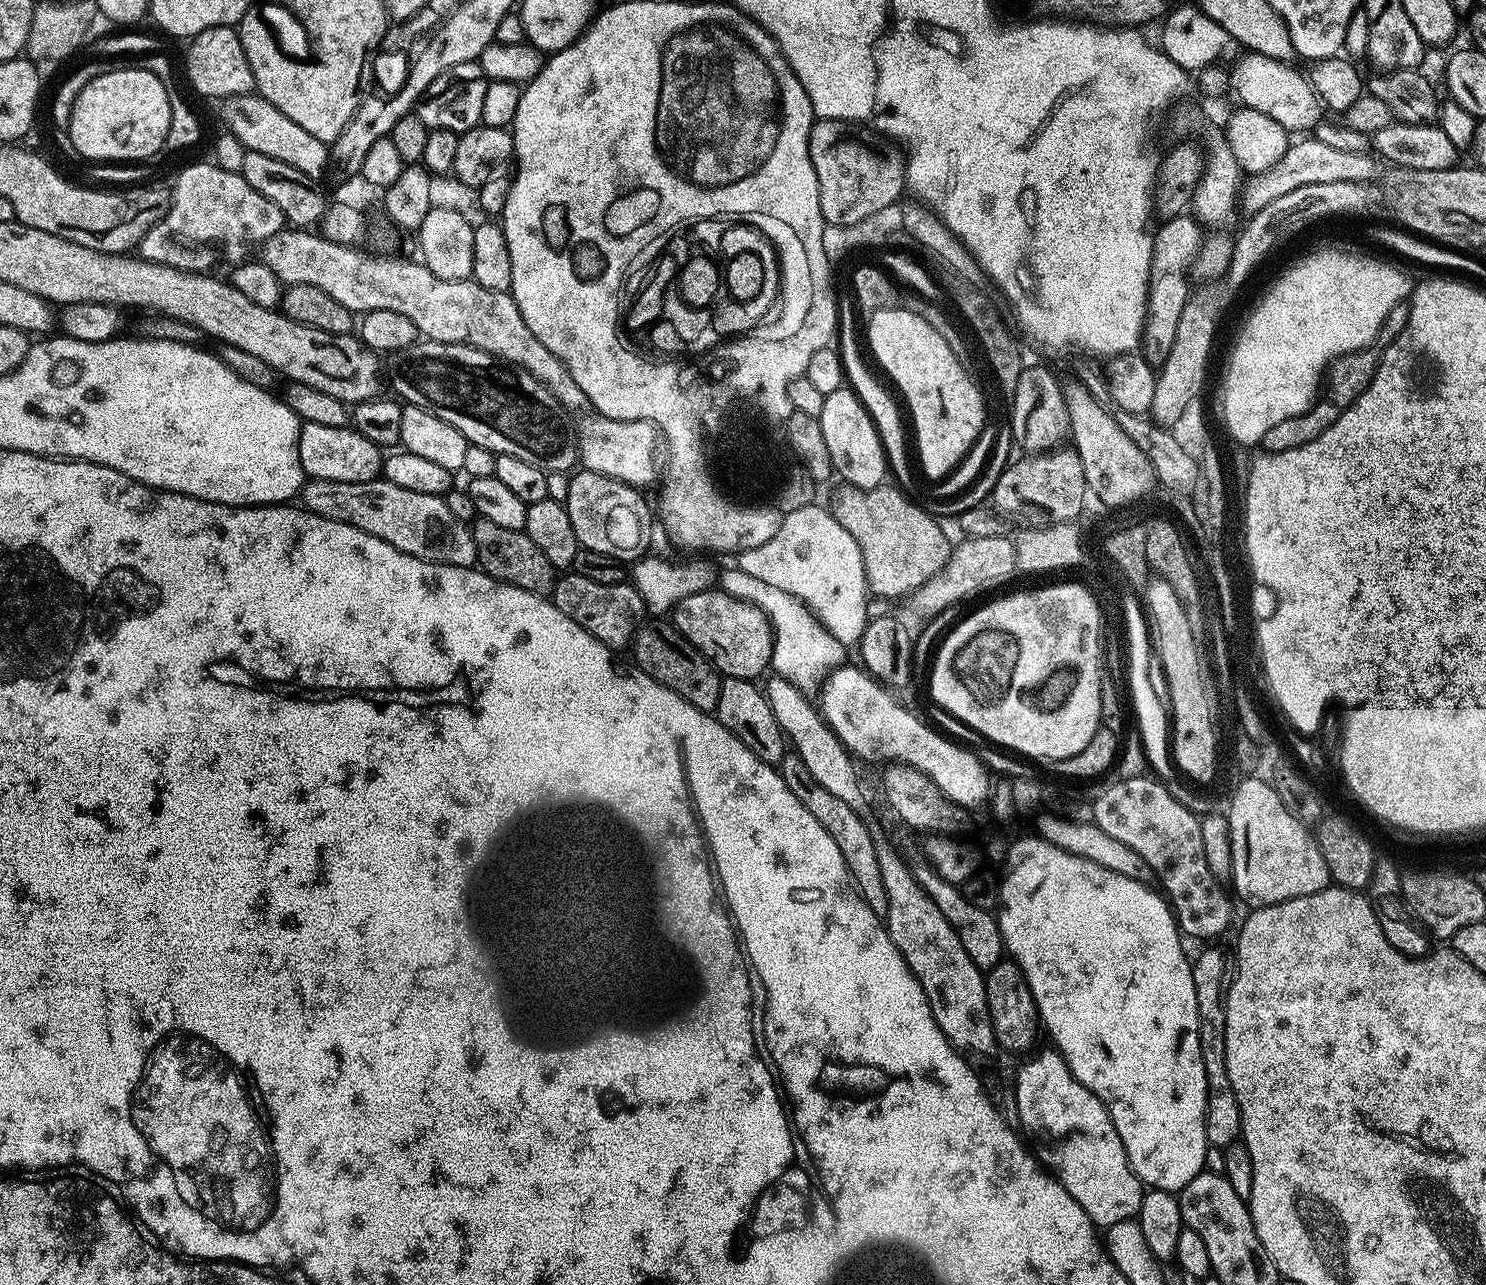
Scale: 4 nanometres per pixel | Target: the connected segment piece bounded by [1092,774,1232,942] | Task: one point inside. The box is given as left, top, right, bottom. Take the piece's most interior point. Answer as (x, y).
(1143, 814)

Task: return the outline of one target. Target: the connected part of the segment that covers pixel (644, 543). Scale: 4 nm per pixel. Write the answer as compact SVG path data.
M577 471L568 481L566 507L580 547L598 550L598 554L613 556L621 562L635 562L643 557L652 544L652 512L644 495L641 489L606 474Z

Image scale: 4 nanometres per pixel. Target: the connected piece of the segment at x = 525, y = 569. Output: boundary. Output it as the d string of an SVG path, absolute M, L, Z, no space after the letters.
M476 516L470 527L476 559L486 575L503 584L518 586L518 590L526 590L530 594L547 597L551 593L558 579L558 569L546 558L546 554L542 554L542 550L538 550L538 546L534 546L534 541L528 535L523 531L505 530L485 516Z

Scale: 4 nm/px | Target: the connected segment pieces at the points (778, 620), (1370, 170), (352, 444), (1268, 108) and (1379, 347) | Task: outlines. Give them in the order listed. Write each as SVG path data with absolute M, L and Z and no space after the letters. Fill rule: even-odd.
M735 575L722 577L718 584L719 591L733 596L735 600L744 600L747 604L756 606L768 617L774 633L771 667L777 675L800 688L805 695L815 695L827 672L843 663L845 646L830 635L812 615L808 605L796 597L775 586L766 585L761 579Z
M1313 138L1297 140L1300 140L1297 144L1296 141L1289 143L1286 154L1272 171L1255 177L1252 184L1253 198L1261 208L1266 207L1271 200L1281 198L1282 194L1289 194L1290 191L1297 190L1303 184L1346 182L1347 180L1376 182L1380 176L1381 161L1375 155L1350 150L1336 150Z
M308 422L300 429L300 465L304 467L305 477L314 480L366 482L381 475L382 450L351 426L335 428Z
M1244 54L1232 68L1230 92L1240 99L1246 108L1253 108L1278 122L1292 134L1304 134L1321 121L1322 105L1311 83L1295 72L1291 63L1271 60L1268 57ZM1306 131L1306 132L1304 132ZM1300 132L1300 133L1296 133Z
M1403 303L1394 306L1394 310L1390 310L1390 314L1386 314L1378 334L1368 347L1360 348L1356 352L1348 352L1345 356L1337 356L1326 372L1326 388L1328 384L1328 392L1332 395L1333 405L1328 404L1325 408L1316 406L1305 415L1291 416L1286 422L1278 422L1278 426L1266 430L1262 441L1263 451L1281 452L1282 450L1294 450L1298 446L1306 446L1310 442L1314 442L1314 438L1318 438L1336 421L1338 410L1349 408L1366 390L1366 386L1374 378L1374 374L1378 370L1380 359L1383 358L1384 352L1392 345L1394 338L1398 338L1398 334L1402 334L1407 321L1408 304Z

